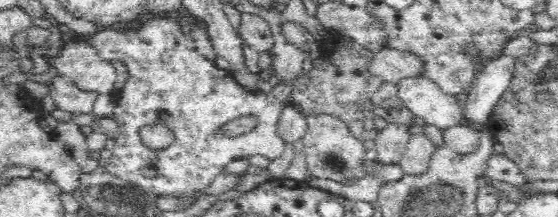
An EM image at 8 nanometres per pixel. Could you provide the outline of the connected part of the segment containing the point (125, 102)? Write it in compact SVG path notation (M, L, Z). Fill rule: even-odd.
M147 16L143 23L128 28L101 28L93 37L93 49L104 60L121 61L127 67L127 81L123 88L115 92L117 105L114 108L113 119L117 122L118 132L114 137L115 145L111 157L107 160L106 170L128 183L130 193L143 192L156 194L159 197L177 197L195 199L197 201L211 183L213 178L225 171L231 161L249 159L252 155L263 155L274 160L283 155L285 142L279 137L278 125L285 105L273 94L257 91L247 93L235 81L227 69L219 68L215 62L205 59L197 50L192 37L186 37L181 26L172 16ZM245 114L255 114L259 125L243 136L233 137L225 131L225 125L235 118ZM159 118L171 126L175 132L175 143L167 149L151 151L142 144L139 129L147 124L155 123Z

